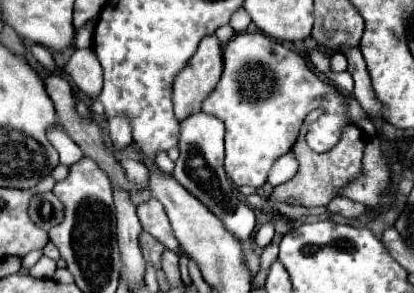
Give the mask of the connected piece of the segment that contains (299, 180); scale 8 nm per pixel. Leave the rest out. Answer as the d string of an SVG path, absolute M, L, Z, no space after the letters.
M314 110L306 116L302 128L300 128L300 136L294 144L294 152L296 152L296 158L300 160L300 166L298 166L298 172L292 180L276 186L270 194L270 200L272 202L284 202L284 204L290 204L292 200L298 200L304 208L314 208L314 206L326 206L334 196L336 192L346 186L350 180L354 180L358 174L360 174L360 164L362 164L362 152L364 152L364 144L366 144L366 136L354 128L354 126L346 126L342 130L342 138L340 142L330 150L330 152L324 152L324 154L318 154L314 150L310 150L310 146L306 144L306 132L308 132L308 126L320 116L320 110Z

